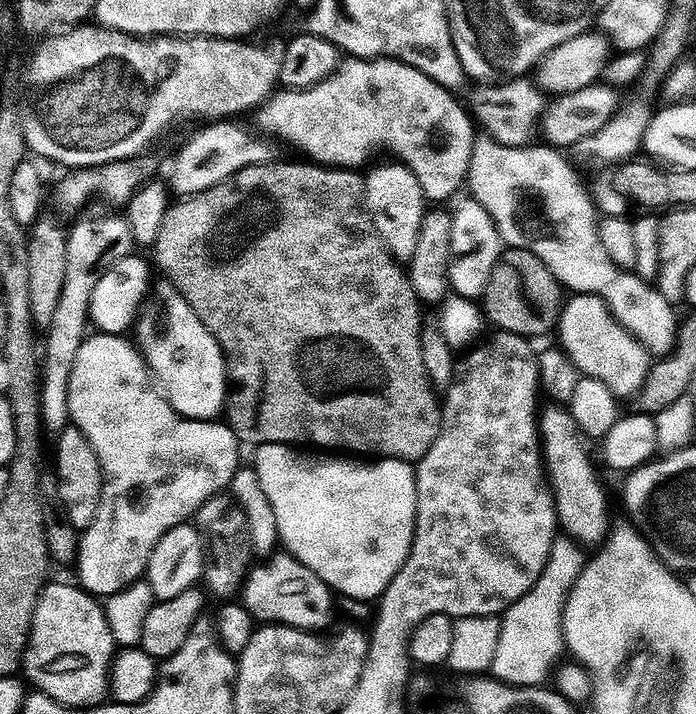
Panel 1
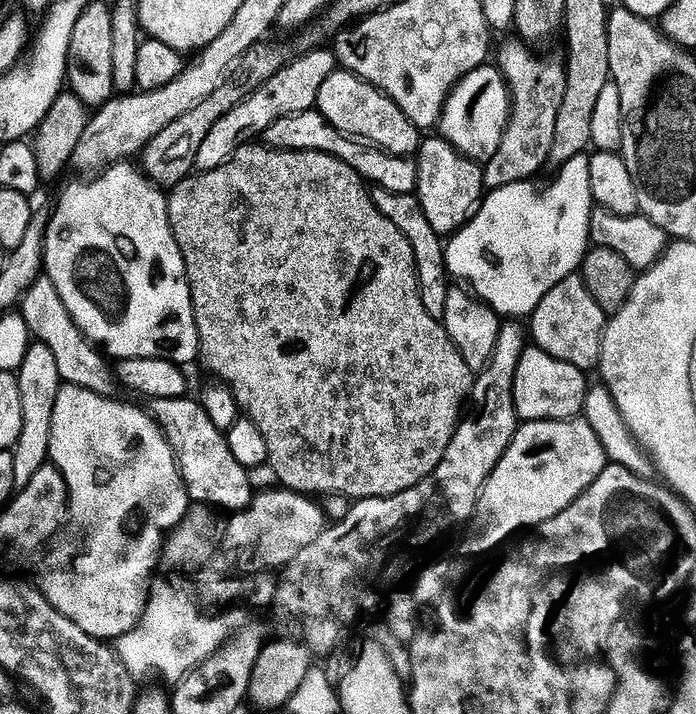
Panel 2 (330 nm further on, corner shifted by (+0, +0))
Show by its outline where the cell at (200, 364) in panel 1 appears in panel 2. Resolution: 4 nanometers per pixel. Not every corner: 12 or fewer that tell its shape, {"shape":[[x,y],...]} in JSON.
{"shape":[[132,162],[60,196],[46,279],[109,357],[196,364],[167,195]]}

